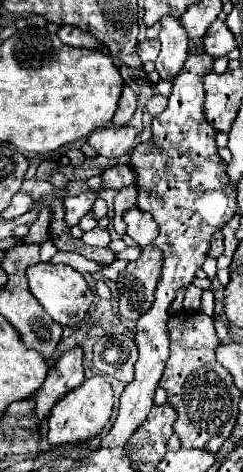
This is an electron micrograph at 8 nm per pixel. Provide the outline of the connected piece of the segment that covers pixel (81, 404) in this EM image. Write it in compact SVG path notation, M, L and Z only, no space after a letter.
M93 375L81 387L77 387L73 393L67 393L65 397L61 397L61 401L57 401L57 405L53 407L53 413L49 415L49 421L47 421L49 445L59 447L59 445L77 445L77 443L91 441L107 425L107 421L111 417L111 409L113 409L113 389L111 389L107 377Z

